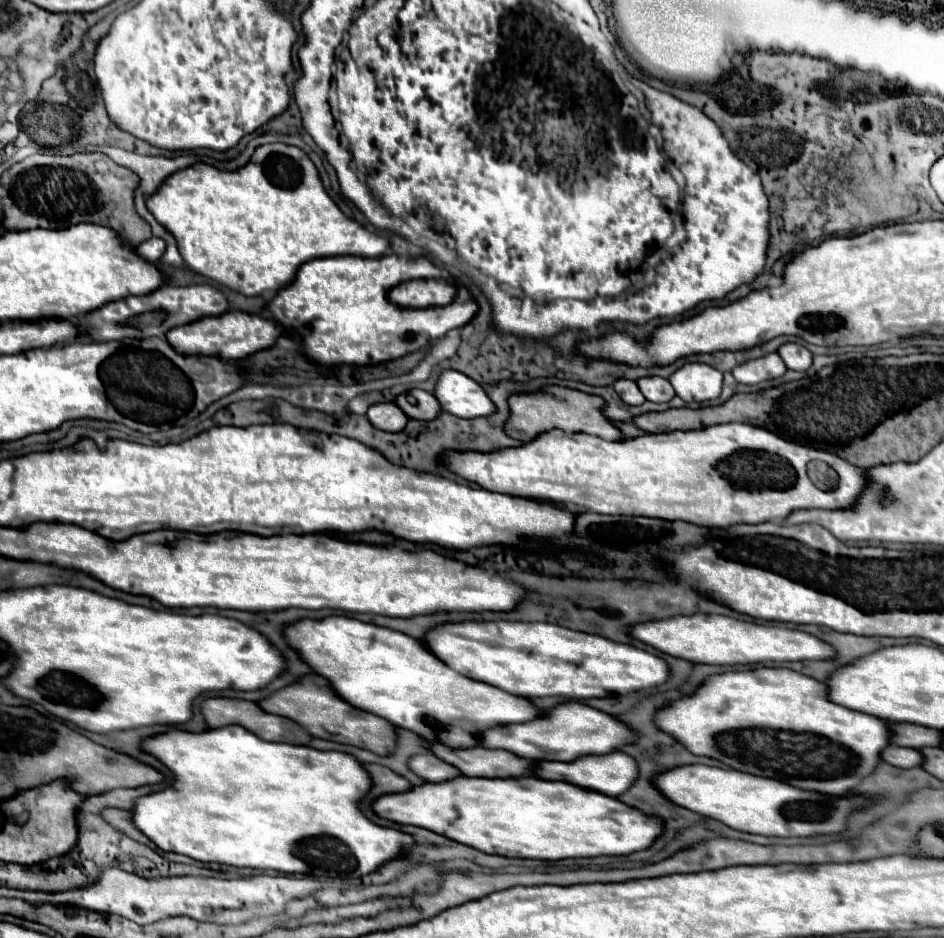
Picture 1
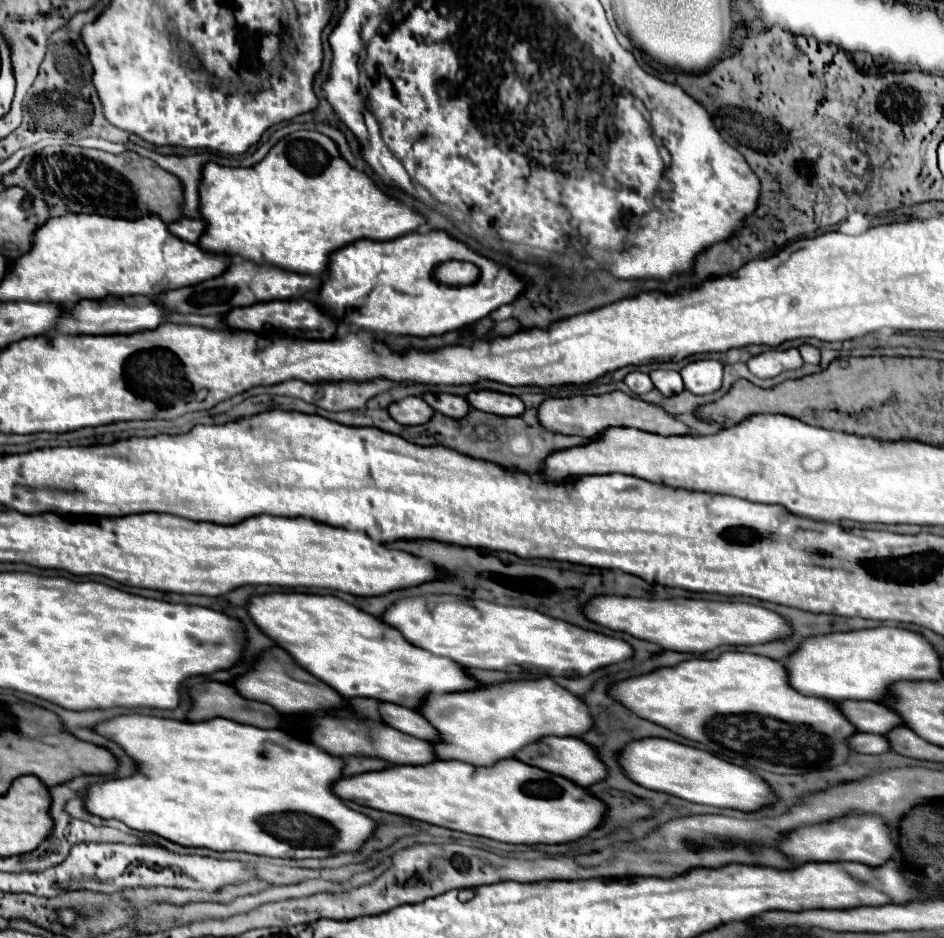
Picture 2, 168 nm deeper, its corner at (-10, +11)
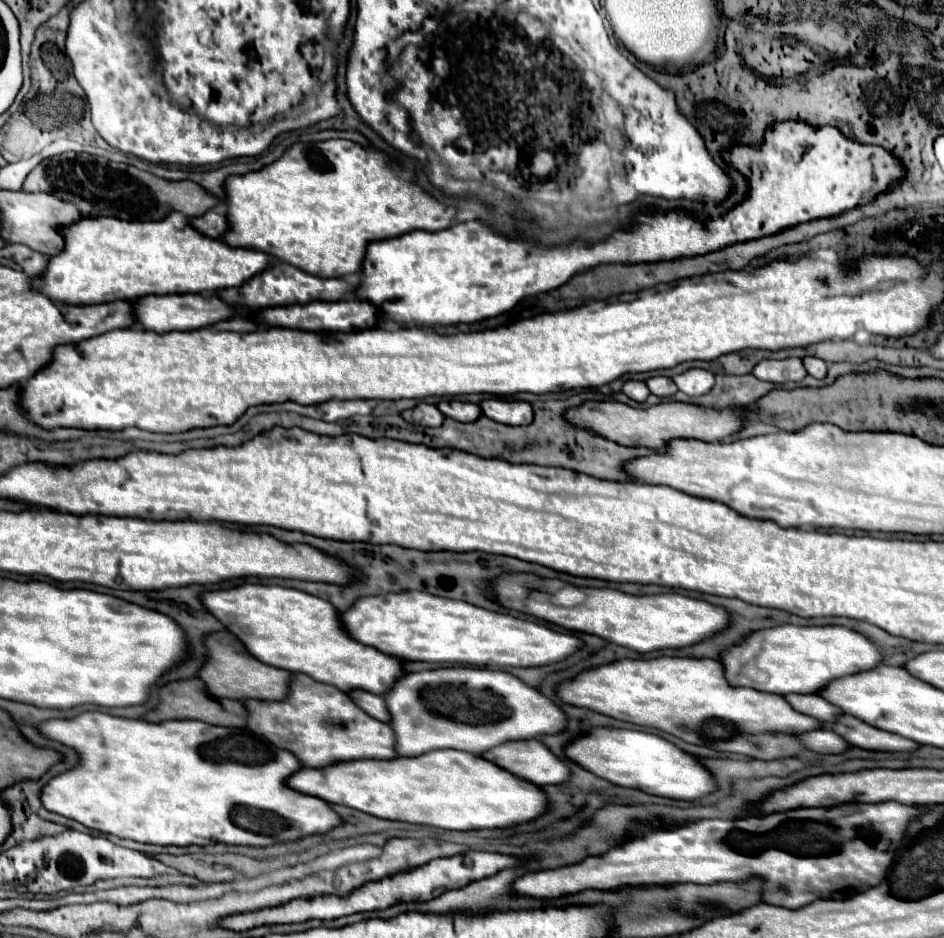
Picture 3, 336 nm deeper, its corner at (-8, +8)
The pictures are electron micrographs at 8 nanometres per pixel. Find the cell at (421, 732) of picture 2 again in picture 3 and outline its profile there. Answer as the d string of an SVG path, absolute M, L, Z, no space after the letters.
M351 691L349 693L355 703L359 703L359 707L363 711L367 711L371 717L383 721L383 723L389 723L391 721L391 713L385 705L385 699L381 695L373 695L373 693L367 693L367 691Z

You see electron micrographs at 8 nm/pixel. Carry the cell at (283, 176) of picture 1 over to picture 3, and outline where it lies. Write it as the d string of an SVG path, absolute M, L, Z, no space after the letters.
M347 139L293 143L275 163L245 175L231 175L225 181L225 195L225 219L229 227L221 235L223 243L229 247L263 251L305 273L319 271L311 273L317 277L343 277L357 273L361 269L367 243L399 237L415 229L447 229L455 217L455 209L423 193L413 183L411 173L393 169L383 153L365 151Z

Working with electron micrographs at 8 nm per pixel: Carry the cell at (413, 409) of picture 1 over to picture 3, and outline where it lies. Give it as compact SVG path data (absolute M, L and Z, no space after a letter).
M441 401L437 403L437 409L445 415L445 417L471 417L471 419L457 419L461 423L471 423L473 419L477 419L481 415L479 405L475 403L465 403L465 401Z

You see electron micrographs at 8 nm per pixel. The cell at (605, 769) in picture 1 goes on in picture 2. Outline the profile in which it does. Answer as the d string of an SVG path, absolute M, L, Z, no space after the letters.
M545 736L545 740L537 740L537 742L529 744L529 748L521 748L521 752L517 752L515 758L525 764L533 764L535 768L541 768L545 772L553 772L555 776L565 776L567 780L573 780L573 784L577 784L581 788L587 788L587 786L603 780L607 774L601 760L597 760L597 754L593 752L593 748L589 748L589 744L585 744L583 740L577 740L577 738Z

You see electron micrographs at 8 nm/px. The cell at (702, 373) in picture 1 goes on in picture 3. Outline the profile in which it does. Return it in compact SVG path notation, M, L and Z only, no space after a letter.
M695 367L695 369L687 369L681 375L675 375L673 381L679 387L679 391L683 391L685 395L701 397L701 395L707 395L713 389L715 375L707 369L697 369Z

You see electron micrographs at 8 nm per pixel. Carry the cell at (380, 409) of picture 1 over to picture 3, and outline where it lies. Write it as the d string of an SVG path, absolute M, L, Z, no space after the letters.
M419 403L417 407L403 411L401 417L411 425L423 425L423 427L439 427L445 419L441 411L429 403Z

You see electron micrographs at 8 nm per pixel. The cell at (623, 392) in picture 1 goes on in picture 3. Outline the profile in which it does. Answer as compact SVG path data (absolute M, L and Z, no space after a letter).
M631 379L631 381L625 381L623 393L625 393L629 399L633 399L633 401L643 403L651 391L649 391L649 387L647 387L643 381L633 381L633 379Z

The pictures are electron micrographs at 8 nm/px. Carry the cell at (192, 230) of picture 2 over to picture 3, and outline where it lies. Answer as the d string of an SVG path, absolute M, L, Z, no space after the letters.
M207 211L207 213L201 215L201 217L189 219L189 225L191 225L195 231L199 231L201 235L209 237L209 239L219 239L219 237L223 235L225 227L227 227L225 217L219 215L219 213L215 213L215 211Z

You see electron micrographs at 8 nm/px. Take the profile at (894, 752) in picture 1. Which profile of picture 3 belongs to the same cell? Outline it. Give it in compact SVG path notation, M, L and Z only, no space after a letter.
M815 731L811 735L803 735L807 749L815 751L815 753L833 753L833 755L841 755L845 751L849 751L853 745L849 741L845 741L841 735L833 733L833 731Z

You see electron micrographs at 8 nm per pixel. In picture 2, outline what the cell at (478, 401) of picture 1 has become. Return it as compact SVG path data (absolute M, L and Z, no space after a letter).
M477 390L467 394L467 400L473 408L497 416L521 416L525 412L525 404L519 396L499 394L493 390Z

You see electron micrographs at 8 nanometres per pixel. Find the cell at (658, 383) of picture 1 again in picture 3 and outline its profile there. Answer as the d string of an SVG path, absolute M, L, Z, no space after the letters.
M651 377L651 379L647 379L647 387L651 393L655 393L659 397L673 397L679 391L675 387L673 379L669 379L669 377Z

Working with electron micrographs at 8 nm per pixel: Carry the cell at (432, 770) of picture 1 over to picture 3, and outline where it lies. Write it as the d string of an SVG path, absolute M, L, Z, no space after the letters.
M297 673L291 681L291 691L285 701L255 701L247 699L249 711L247 727L257 735L263 735L277 747L293 751L305 767L323 769L343 761L355 759L395 759L395 731L387 723L379 723L369 717L355 701L335 689L333 685L319 683L303 673Z

